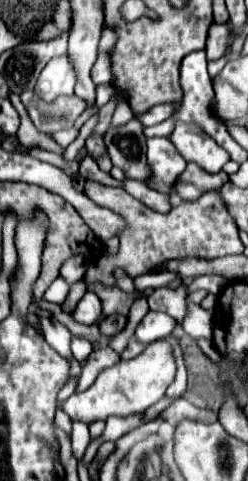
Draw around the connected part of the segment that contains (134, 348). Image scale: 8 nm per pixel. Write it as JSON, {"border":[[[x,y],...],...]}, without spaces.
{"border":[[[130,340],[128,342],[128,346],[126,346],[126,350],[122,352],[122,360],[130,360],[130,358],[134,358],[134,356],[138,356],[140,352],[144,352],[144,348],[146,348],[146,344],[142,344],[142,342],[138,342],[138,340]]]}

